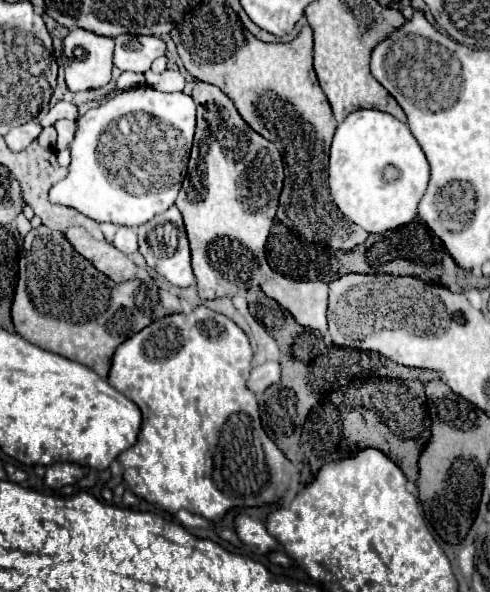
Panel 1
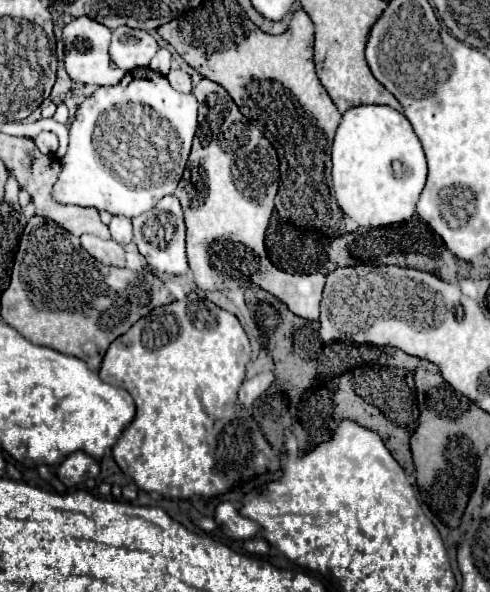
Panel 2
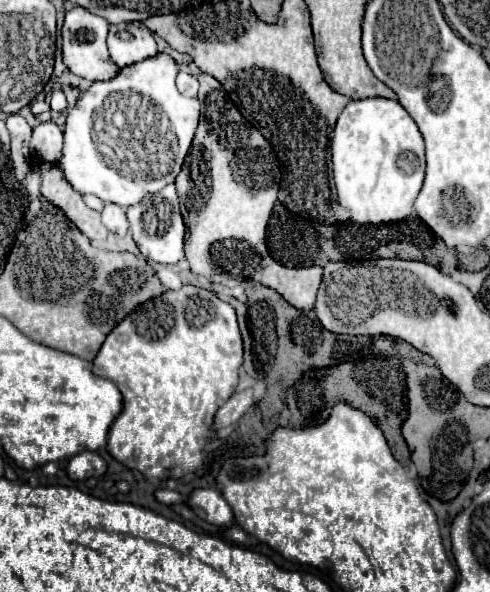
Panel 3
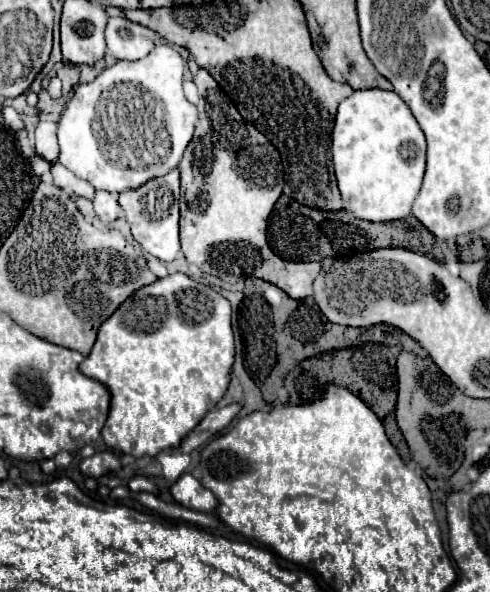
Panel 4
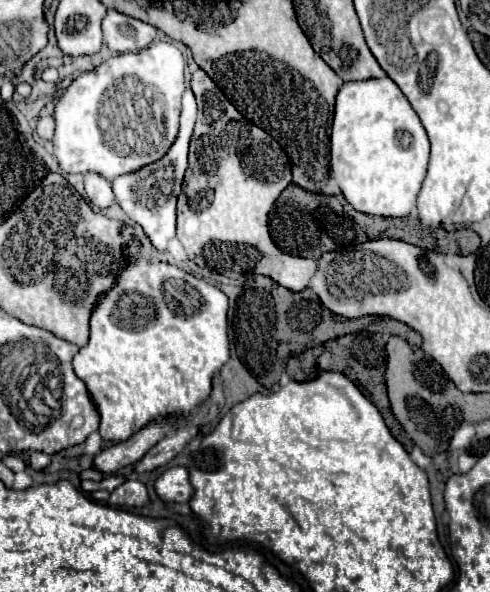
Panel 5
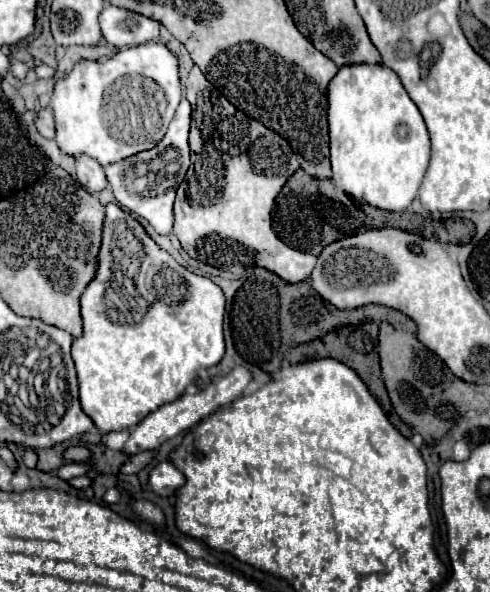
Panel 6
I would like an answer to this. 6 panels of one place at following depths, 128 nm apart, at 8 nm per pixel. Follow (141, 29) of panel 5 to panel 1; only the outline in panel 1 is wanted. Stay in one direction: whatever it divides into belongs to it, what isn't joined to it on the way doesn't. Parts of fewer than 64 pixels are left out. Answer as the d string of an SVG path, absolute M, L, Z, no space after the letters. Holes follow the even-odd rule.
M120 34L116 36L114 66L120 70L144 74L150 64L162 54L166 54L166 44L156 36Z

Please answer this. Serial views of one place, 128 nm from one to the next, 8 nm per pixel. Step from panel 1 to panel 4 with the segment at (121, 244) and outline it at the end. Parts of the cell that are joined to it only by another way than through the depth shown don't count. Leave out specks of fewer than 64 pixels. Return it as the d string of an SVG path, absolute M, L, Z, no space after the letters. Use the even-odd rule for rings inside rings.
M96 190L94 192L94 212L98 214L100 220L104 222L112 222L118 216L122 216L122 208L118 204L118 196L114 192L106 192L106 190Z

